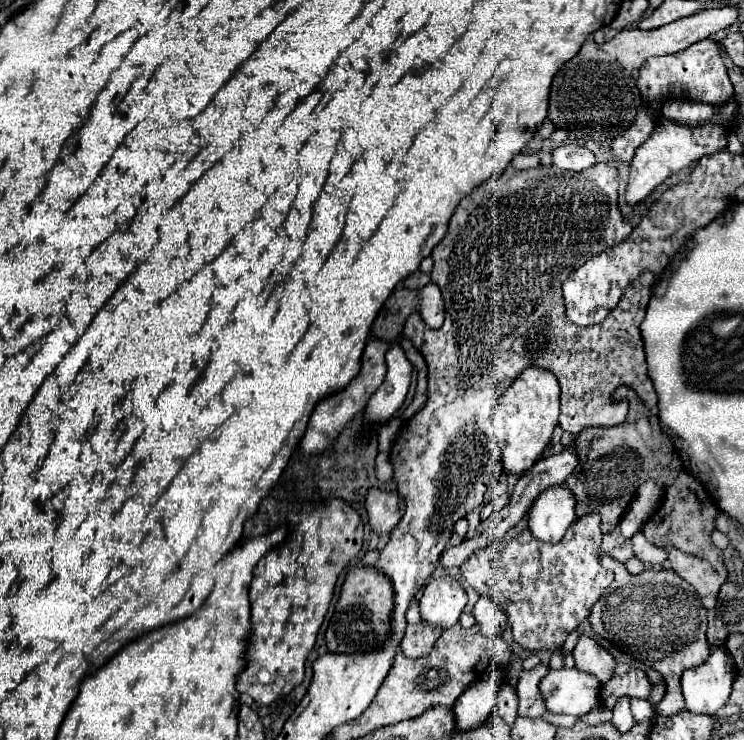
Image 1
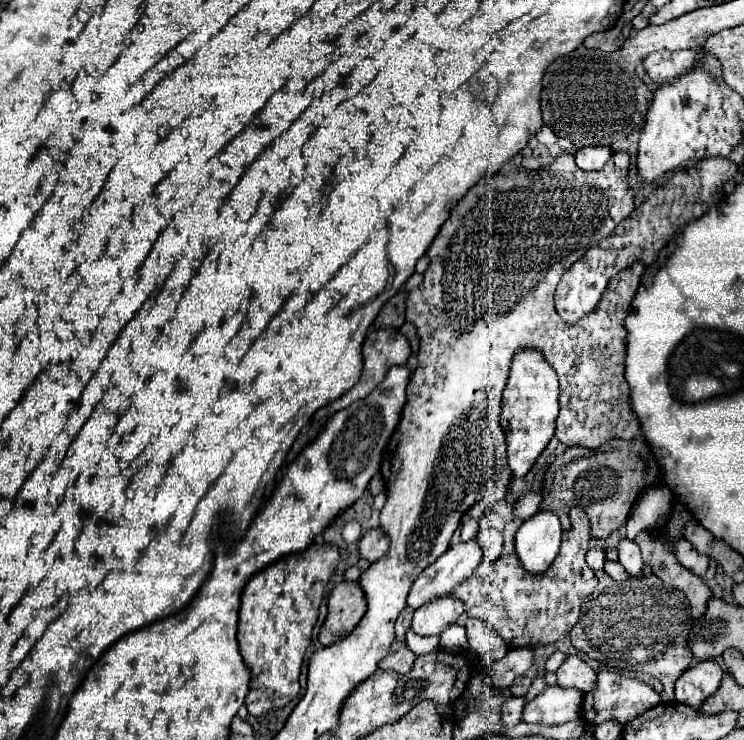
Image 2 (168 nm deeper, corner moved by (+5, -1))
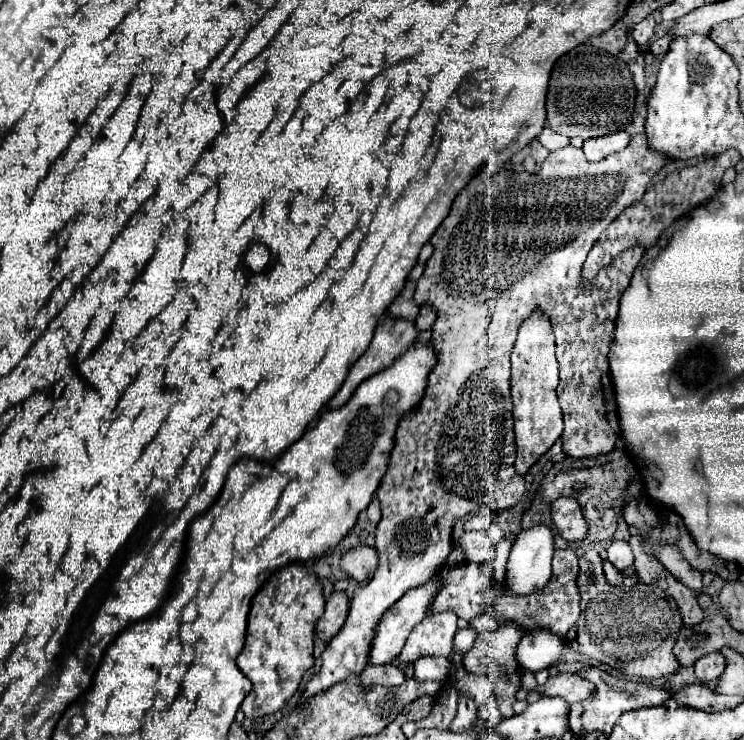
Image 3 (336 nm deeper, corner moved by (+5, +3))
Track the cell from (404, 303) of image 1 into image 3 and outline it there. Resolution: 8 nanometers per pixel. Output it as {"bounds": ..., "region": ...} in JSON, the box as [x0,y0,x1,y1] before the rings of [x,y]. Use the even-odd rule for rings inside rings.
{"bounds":[389,281,419,321],"region":[[[407,281],[403,291],[397,295],[397,299],[391,303],[389,307],[389,315],[391,317],[405,317],[409,321],[415,321],[419,315],[419,307],[413,301],[413,293],[415,293],[415,281]]]}

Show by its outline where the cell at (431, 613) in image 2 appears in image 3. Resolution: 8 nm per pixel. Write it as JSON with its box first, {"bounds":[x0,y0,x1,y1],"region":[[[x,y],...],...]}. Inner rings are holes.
{"bounds":[399,611,457,663],"region":[[[453,611],[427,613],[425,619],[413,627],[399,655],[401,663],[413,663],[423,655],[449,657],[455,631],[457,631],[457,615]]]}

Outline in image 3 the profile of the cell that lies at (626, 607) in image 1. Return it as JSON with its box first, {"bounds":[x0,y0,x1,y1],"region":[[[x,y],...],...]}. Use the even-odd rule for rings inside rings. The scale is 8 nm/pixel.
{"bounds":[575,549,683,679],"region":[[[587,549],[579,557],[579,567],[577,585],[581,591],[581,615],[577,621],[575,649],[627,675],[657,679],[677,673],[679,661],[673,655],[673,645],[683,627],[683,619],[673,597],[667,597],[657,585],[639,581],[635,587],[615,587],[607,583],[601,569],[601,557],[595,549]]]}

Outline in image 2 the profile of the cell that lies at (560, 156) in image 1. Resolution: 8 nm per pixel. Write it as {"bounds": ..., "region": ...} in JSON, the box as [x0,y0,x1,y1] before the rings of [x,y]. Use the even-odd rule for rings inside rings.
{"bounds":[575,147,613,171],"region":[[[585,147],[585,149],[579,149],[575,153],[575,161],[581,169],[585,171],[595,171],[595,169],[601,169],[613,155],[613,149],[611,147]]]}

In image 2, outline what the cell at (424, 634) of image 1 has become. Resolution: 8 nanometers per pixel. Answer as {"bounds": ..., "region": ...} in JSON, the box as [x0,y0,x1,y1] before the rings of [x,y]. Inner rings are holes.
{"bounds":[379,641,415,673],"region":[[[395,641],[387,653],[387,657],[383,657],[379,661],[379,669],[385,671],[395,671],[395,673],[409,673],[409,669],[413,667],[415,655],[409,651],[409,647],[405,643]]]}

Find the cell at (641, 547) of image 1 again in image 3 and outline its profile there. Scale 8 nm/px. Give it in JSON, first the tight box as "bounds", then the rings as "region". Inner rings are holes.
{"bounds":[607,539,633,571],"region":[[[615,539],[615,541],[609,545],[607,553],[609,553],[607,559],[609,559],[617,569],[621,569],[621,571],[625,571],[629,565],[633,565],[633,553],[631,553],[627,541],[617,541],[617,539]]]}

